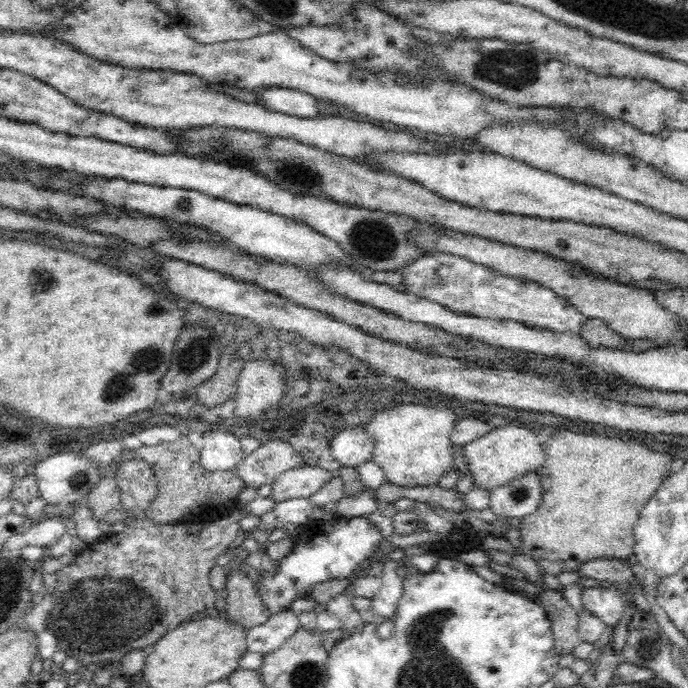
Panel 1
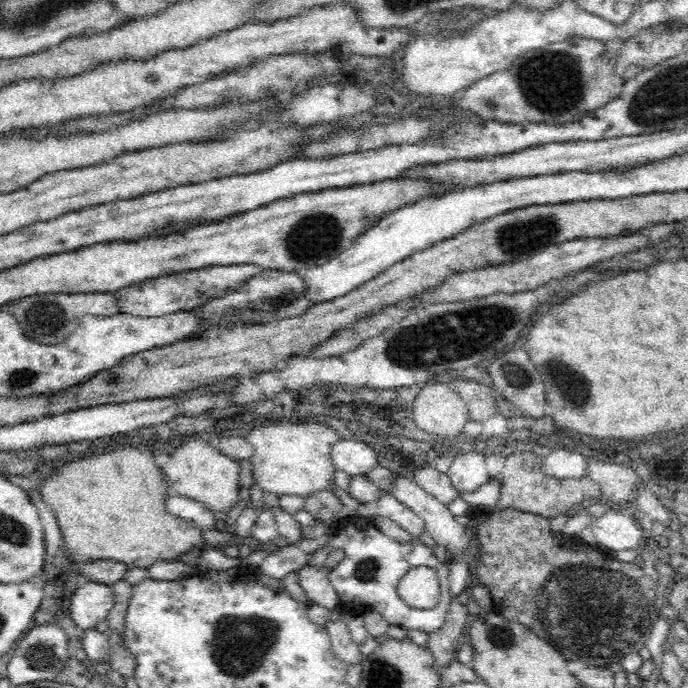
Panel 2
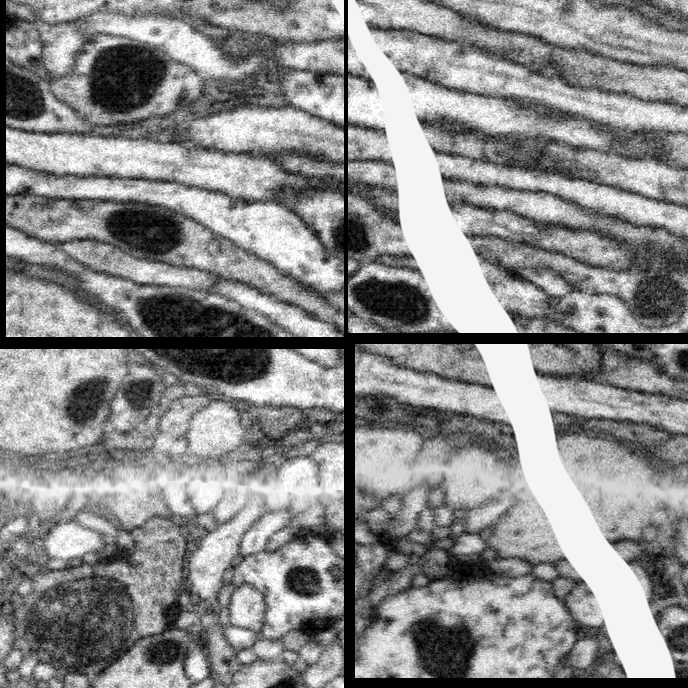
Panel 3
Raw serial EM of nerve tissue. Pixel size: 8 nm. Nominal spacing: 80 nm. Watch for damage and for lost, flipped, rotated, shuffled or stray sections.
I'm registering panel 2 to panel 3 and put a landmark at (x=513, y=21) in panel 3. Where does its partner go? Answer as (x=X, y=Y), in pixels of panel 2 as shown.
(x=183, y=38)

